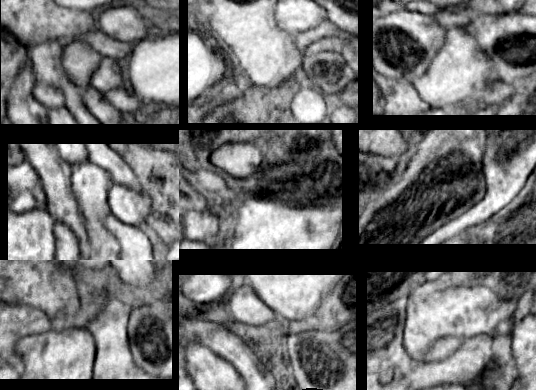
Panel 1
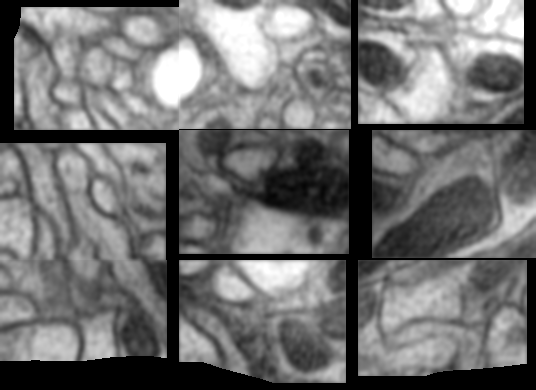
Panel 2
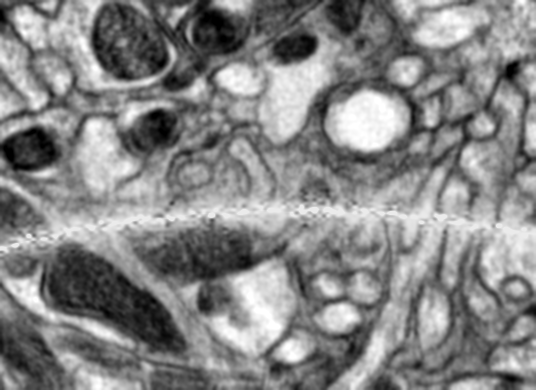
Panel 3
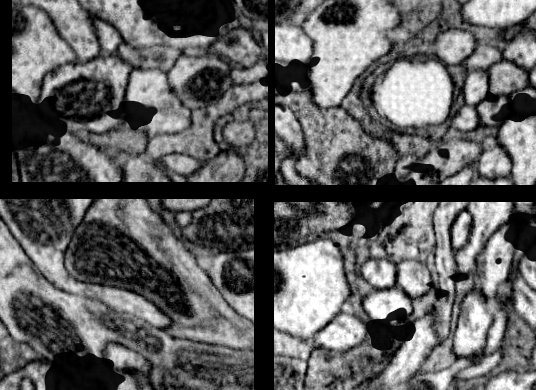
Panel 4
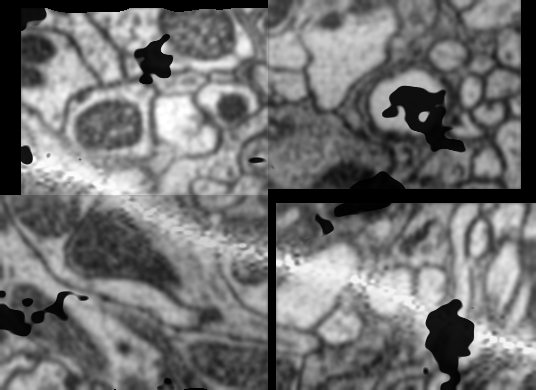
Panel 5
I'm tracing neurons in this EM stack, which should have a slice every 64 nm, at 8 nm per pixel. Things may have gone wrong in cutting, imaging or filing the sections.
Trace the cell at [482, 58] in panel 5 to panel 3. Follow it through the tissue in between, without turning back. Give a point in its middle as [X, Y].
[434, 81]

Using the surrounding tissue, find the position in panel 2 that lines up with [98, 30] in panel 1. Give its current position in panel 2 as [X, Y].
[122, 35]

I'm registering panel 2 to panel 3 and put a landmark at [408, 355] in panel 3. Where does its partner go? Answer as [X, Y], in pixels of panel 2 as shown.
[112, 298]

